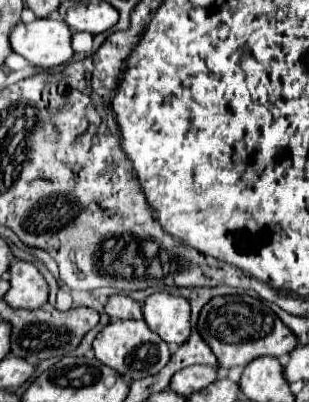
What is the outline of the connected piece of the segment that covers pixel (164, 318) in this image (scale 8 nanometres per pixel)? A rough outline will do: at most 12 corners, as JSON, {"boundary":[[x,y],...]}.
{"boundary":[[154,293],[142,307],[146,325],[166,343],[190,333],[190,303]]}

